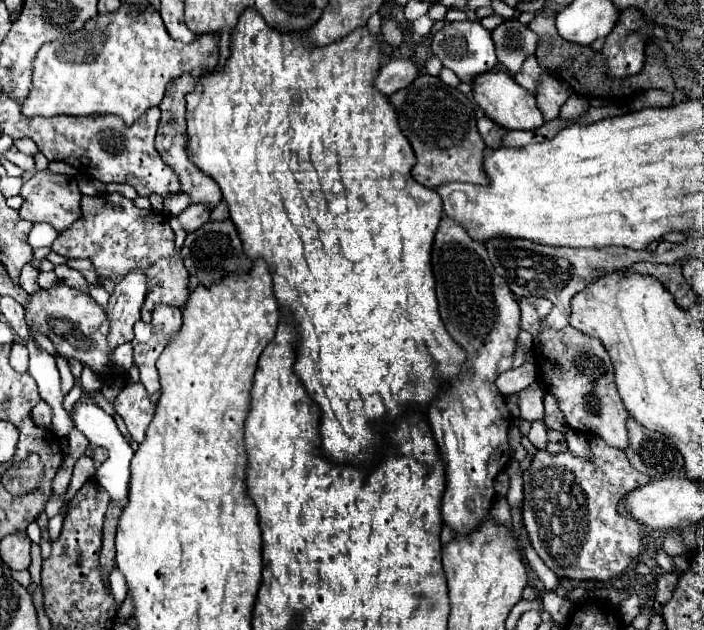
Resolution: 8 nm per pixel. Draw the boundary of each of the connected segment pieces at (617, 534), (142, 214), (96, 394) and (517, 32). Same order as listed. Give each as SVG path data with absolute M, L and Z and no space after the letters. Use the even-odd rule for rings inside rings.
M531 423L529 441L537 453L523 473L523 521L533 549L555 571L557 577L575 577L603 581L621 575L631 559L647 547L643 525L619 515L619 501L627 491L647 485L649 477L631 467L625 453L607 445L601 437L589 437L593 459L575 457L573 453L549 453L543 443L543 423Z
M105 193L105 195L95 195L95 197L83 197L81 215L83 217L79 217L75 225L71 225L68 230L59 234L60 236L51 246L53 252L67 259L89 259L95 265L99 285L109 293L129 271L141 269L147 275L147 297L141 307L141 320L145 322L151 321L151 309L157 303L167 303L167 305L177 305L177 307L185 305L189 297L189 271L183 265L183 257L179 249L175 249L175 235L163 213L137 209L131 199L119 193Z
M83 389L82 395L83 396L87 396L87 395L93 396L99 407L101 407L104 411L106 411L111 416L115 414L115 409L114 409L113 404L110 404L103 397L100 391L87 392L86 390Z
M517 19L503 21L493 31L493 41L495 41L499 63L511 75L515 75L521 69L525 57L535 53L535 49L537 49L535 33L529 27L521 25Z

